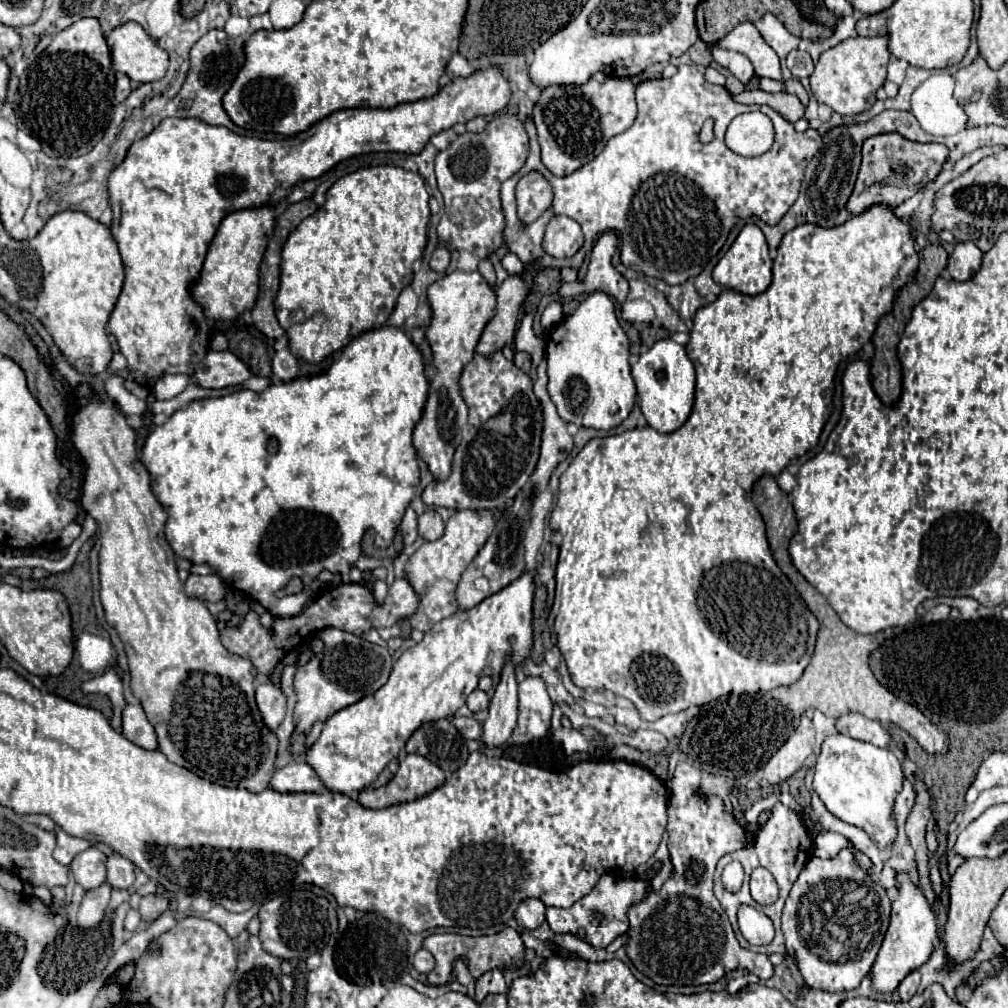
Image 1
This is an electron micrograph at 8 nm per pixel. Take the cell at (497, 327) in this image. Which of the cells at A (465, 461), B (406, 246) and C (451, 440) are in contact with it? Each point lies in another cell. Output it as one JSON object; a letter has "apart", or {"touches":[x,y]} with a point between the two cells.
{"A":{"touches":[485,355]},"B":"apart","C":{"touches":[487,321]}}

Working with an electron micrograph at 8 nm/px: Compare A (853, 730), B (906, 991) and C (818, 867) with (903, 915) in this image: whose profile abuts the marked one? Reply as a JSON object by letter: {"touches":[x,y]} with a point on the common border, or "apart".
{"A":"apart","B":{"touches":[905,976]},"C":{"touches":[883,938]}}

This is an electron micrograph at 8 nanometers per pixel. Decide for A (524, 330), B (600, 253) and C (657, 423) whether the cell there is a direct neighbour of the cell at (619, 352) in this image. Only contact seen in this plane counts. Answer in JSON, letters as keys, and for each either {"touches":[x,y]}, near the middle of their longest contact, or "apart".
{"A":{"touches":[545,348]},"B":{"touches":[603,292]},"C":{"touches":[634,383]}}

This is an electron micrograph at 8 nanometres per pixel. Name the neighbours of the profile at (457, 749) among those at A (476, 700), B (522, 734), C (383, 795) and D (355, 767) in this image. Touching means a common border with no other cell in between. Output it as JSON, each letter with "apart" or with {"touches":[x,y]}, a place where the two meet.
{"A":"apart","B":"apart","C":{"touches":[429,760]},"D":{"touches":[419,726]}}

